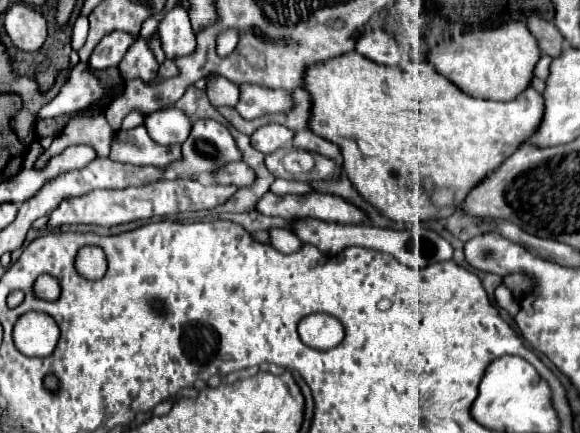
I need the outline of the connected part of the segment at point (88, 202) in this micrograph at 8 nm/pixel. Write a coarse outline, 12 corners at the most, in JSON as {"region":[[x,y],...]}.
{"region":[[160,179],[90,191],[50,213],[54,227],[118,225],[212,209],[236,185]]}

